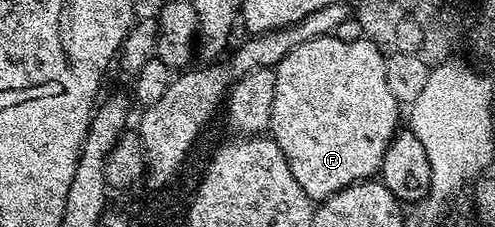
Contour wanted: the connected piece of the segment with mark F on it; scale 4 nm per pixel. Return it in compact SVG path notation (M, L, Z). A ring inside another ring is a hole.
M334 34L322 35L296 45L273 70L276 97L272 97L268 135L280 145L292 177L296 177L310 200L321 201L353 183L373 180L381 172L392 137L400 129L400 104L392 97L392 89L388 89L384 51L365 37L360 41L340 41Z

